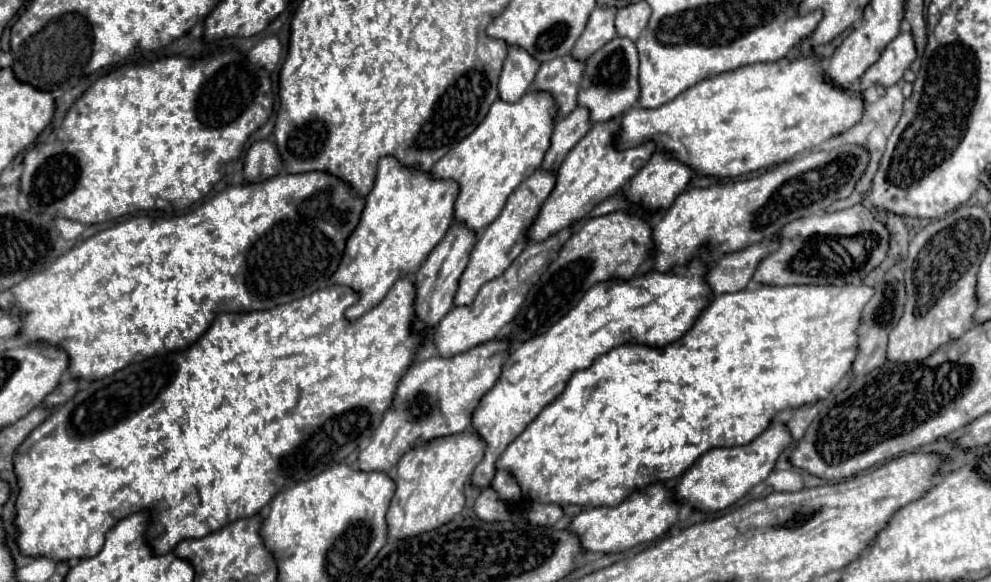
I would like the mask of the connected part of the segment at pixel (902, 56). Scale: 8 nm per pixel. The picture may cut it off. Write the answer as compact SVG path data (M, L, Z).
M910 30L900 32L882 52L880 60L874 62L862 76L860 80L860 92L870 88L874 82L880 82L882 86L892 86L896 84L904 72L912 66L916 60L916 46L914 46L914 36Z

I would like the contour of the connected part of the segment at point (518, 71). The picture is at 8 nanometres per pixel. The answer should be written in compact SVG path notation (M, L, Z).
M510 46L498 86L500 98L506 102L520 100L534 82L538 68L540 68L538 60L534 60L534 56L530 56L524 48Z

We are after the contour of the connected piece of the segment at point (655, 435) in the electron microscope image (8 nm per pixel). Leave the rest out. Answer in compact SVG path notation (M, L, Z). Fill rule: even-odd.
M750 282L750 287L716 296L710 306L702 312L702 316L696 320L694 328L688 330L680 340L666 344L662 348L628 342L622 346L616 346L608 354L594 360L594 364L586 370L578 370L566 390L550 404L546 406L536 420L506 448L506 452L498 458L496 470L508 470L520 490L524 500L532 502L546 502L546 504L558 504L560 508L566 508L570 504L574 506L618 506L628 494L646 488L652 482L668 482L684 474L704 452L718 448L718 446L742 446L752 442L756 436L760 436L766 426L772 422L772 418L784 410L784 408L798 408L802 404L814 404L818 400L824 400L830 390L844 378L844 374L852 368L852 362L856 358L856 326L860 320L860 312L864 304L874 294L868 286L770 286Z

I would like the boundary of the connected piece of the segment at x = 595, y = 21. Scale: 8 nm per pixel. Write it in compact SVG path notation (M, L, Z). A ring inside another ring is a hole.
M596 8L590 14L586 30L572 48L574 58L578 60L590 58L598 48L602 48L606 42L610 42L616 36L616 28L614 28L616 12L618 8Z

